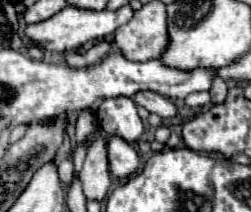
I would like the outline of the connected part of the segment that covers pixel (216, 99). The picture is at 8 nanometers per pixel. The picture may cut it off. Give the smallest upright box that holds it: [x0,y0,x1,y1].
[210,77,228,105]

